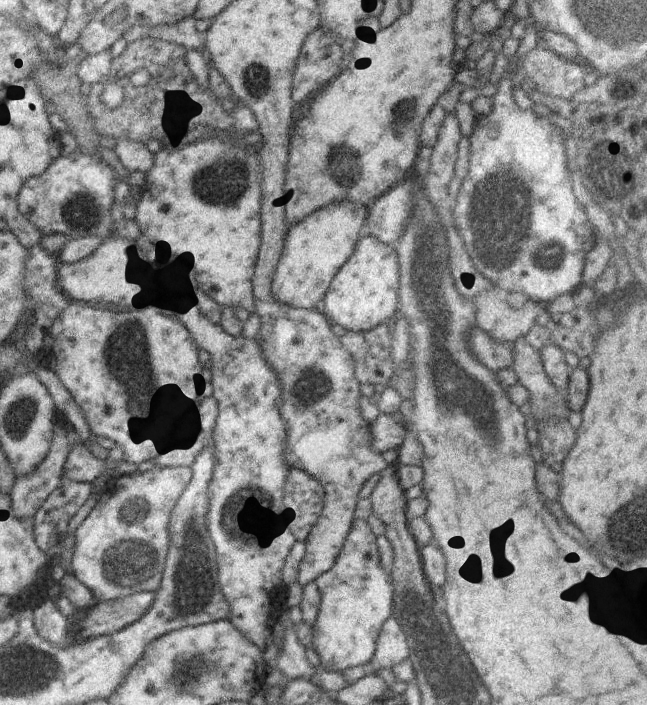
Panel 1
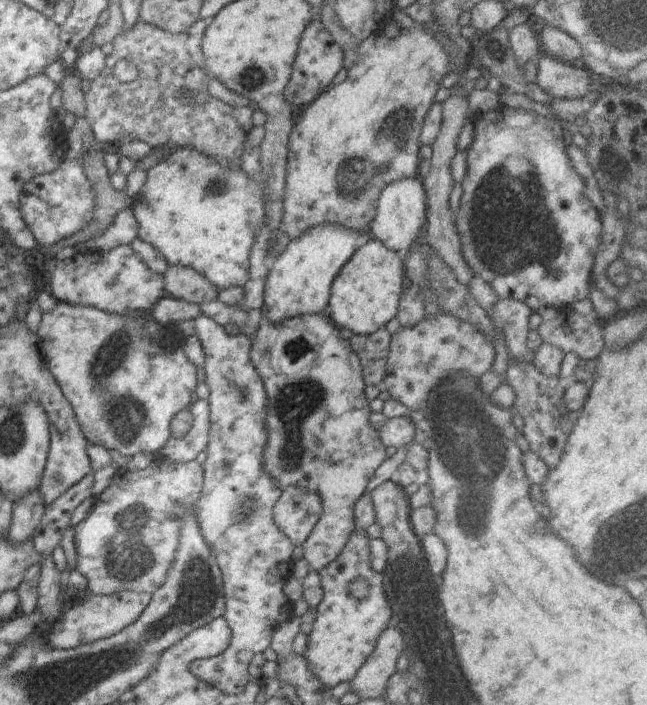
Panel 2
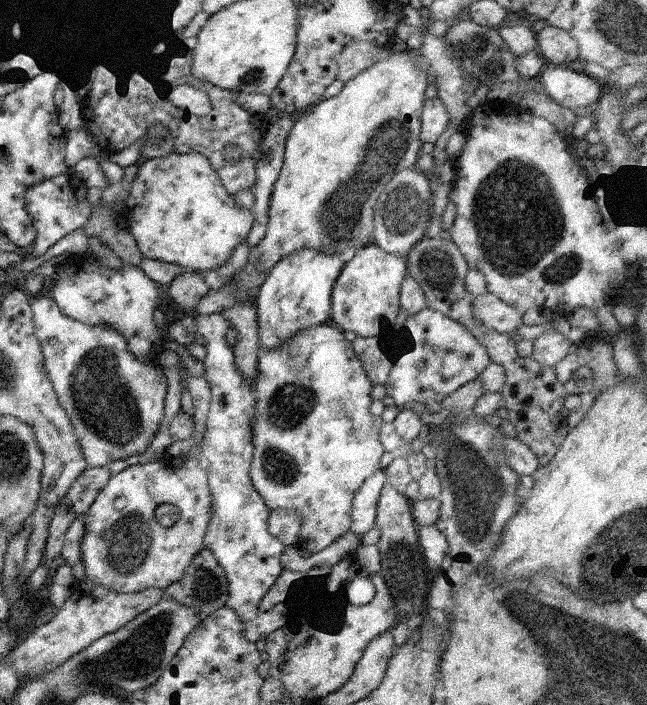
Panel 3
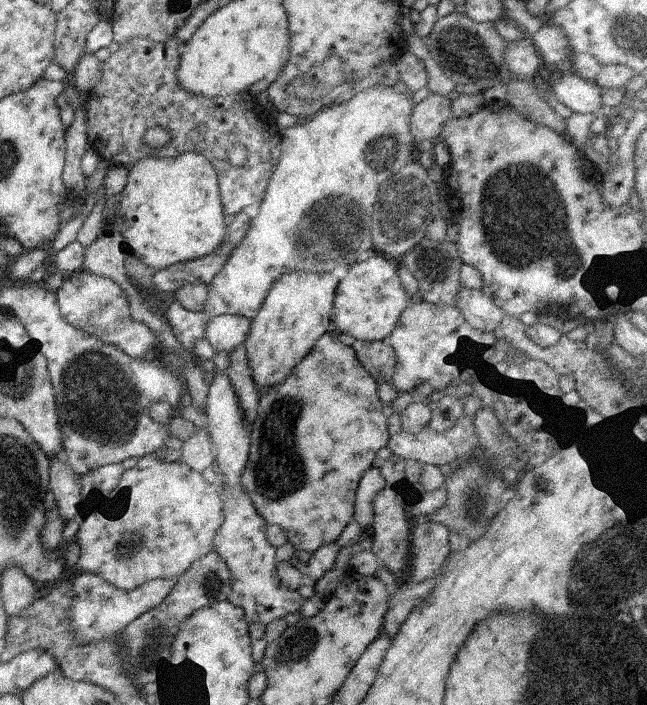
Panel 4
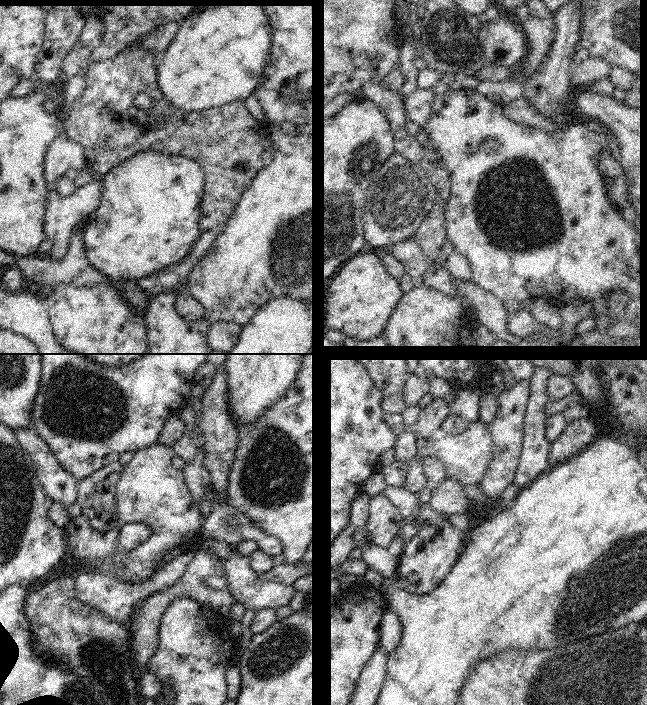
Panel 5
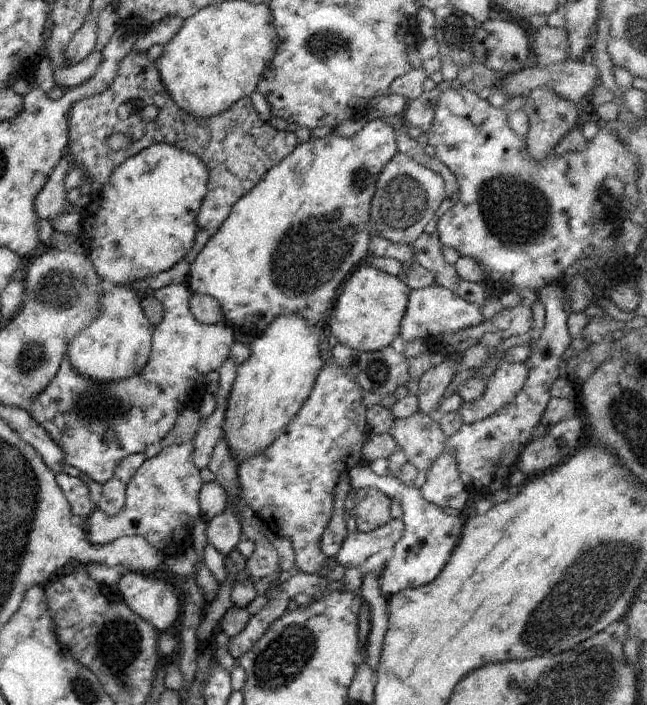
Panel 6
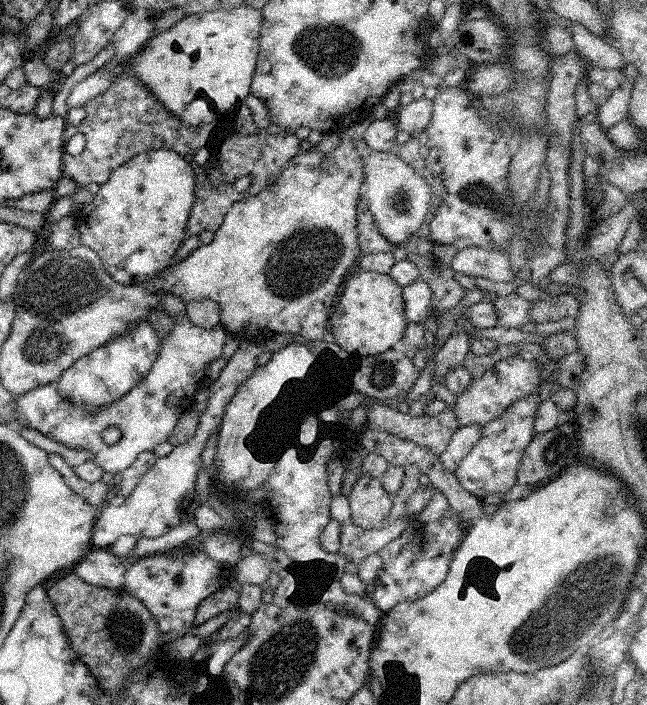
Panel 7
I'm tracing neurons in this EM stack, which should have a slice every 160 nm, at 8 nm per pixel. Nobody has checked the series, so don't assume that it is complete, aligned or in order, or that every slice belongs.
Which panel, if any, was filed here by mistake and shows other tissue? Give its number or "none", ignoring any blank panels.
none

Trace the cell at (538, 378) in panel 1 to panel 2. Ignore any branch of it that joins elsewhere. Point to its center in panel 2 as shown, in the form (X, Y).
(512, 318)

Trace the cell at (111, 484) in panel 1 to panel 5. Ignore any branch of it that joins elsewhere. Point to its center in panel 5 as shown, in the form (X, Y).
(153, 492)

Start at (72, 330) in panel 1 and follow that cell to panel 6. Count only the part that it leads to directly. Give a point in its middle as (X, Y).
(76, 413)

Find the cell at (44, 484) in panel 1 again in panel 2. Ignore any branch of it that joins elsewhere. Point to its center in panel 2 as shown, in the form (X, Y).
(28, 511)

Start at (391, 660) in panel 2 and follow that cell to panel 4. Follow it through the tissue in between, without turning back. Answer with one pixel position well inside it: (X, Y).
(346, 700)

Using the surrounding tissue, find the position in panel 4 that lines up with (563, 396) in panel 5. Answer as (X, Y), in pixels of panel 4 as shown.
(556, 389)

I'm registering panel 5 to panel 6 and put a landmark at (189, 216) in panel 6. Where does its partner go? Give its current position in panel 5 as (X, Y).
(177, 221)

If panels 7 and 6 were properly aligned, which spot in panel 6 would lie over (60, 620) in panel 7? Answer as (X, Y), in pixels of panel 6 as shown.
(60, 620)

